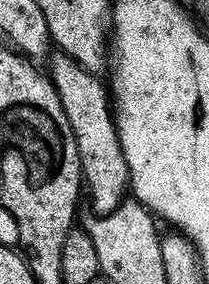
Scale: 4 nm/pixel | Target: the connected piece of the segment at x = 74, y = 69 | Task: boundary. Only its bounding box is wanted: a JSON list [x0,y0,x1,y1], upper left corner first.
[48,50,130,215]

